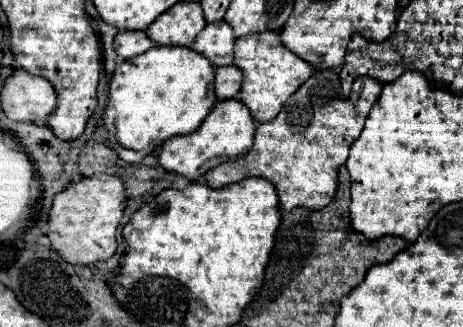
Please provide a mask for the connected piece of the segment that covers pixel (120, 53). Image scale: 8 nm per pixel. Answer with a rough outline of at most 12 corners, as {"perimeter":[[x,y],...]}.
{"perimeter":[[117,32],[117,60],[129,60],[153,48],[145,32]]}

